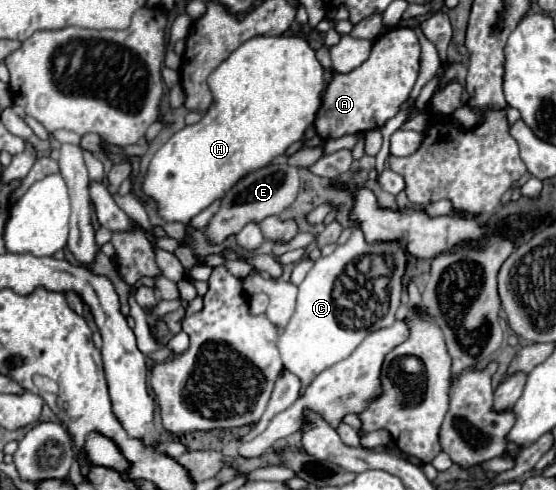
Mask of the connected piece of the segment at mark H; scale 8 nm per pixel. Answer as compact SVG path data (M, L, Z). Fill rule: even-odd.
M258 35L258 37L248 39L246 43L242 43L242 47L238 47L238 49L210 75L208 85L210 85L210 91L212 91L212 95L214 95L212 107L206 111L206 115L204 115L198 123L188 125L188 127L180 129L178 133L174 133L174 135L168 139L168 143L162 145L162 147L156 151L156 155L154 155L152 161L150 161L148 173L144 175L142 191L144 191L146 197L156 199L156 203L158 203L158 213L160 213L160 217L162 217L164 221L180 221L180 223L188 225L194 215L198 215L202 209L206 209L214 199L222 197L222 195L224 195L232 185L236 185L246 173L266 167L274 157L282 155L292 143L296 143L298 139L302 139L304 131L312 125L314 115L316 115L316 111L318 111L318 107L320 107L320 99L322 99L320 95L322 95L322 91L324 91L324 87L326 87L326 81L324 81L324 67L322 67L322 63L316 59L314 49L310 47L310 43L308 43L304 37L298 37L298 35Z

